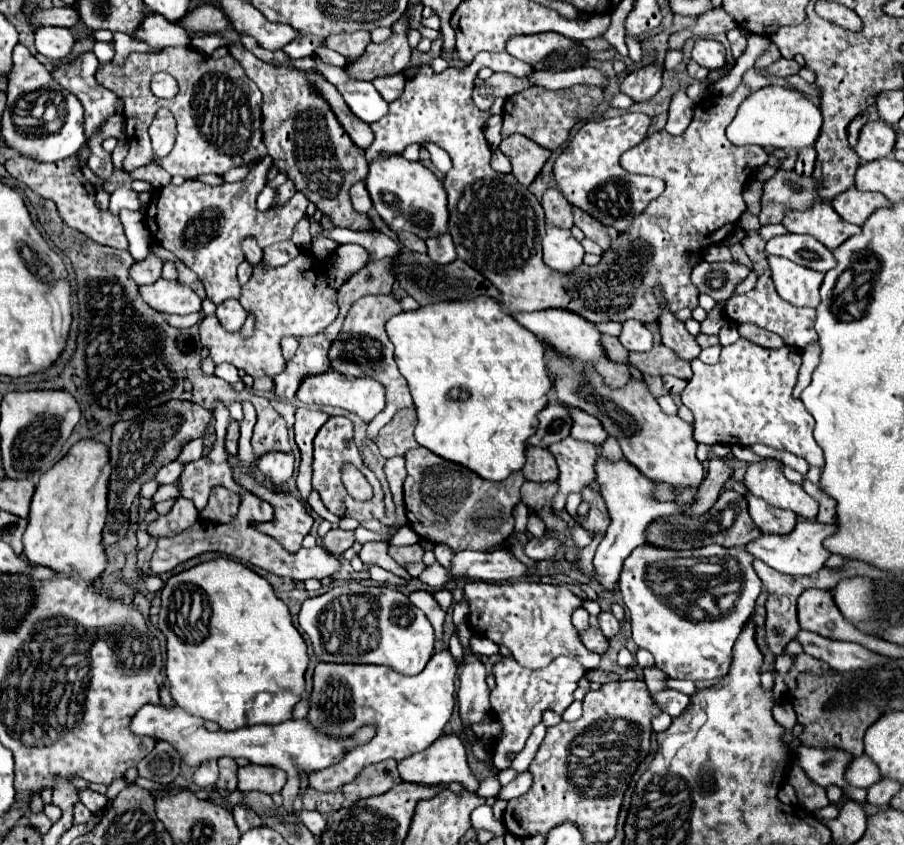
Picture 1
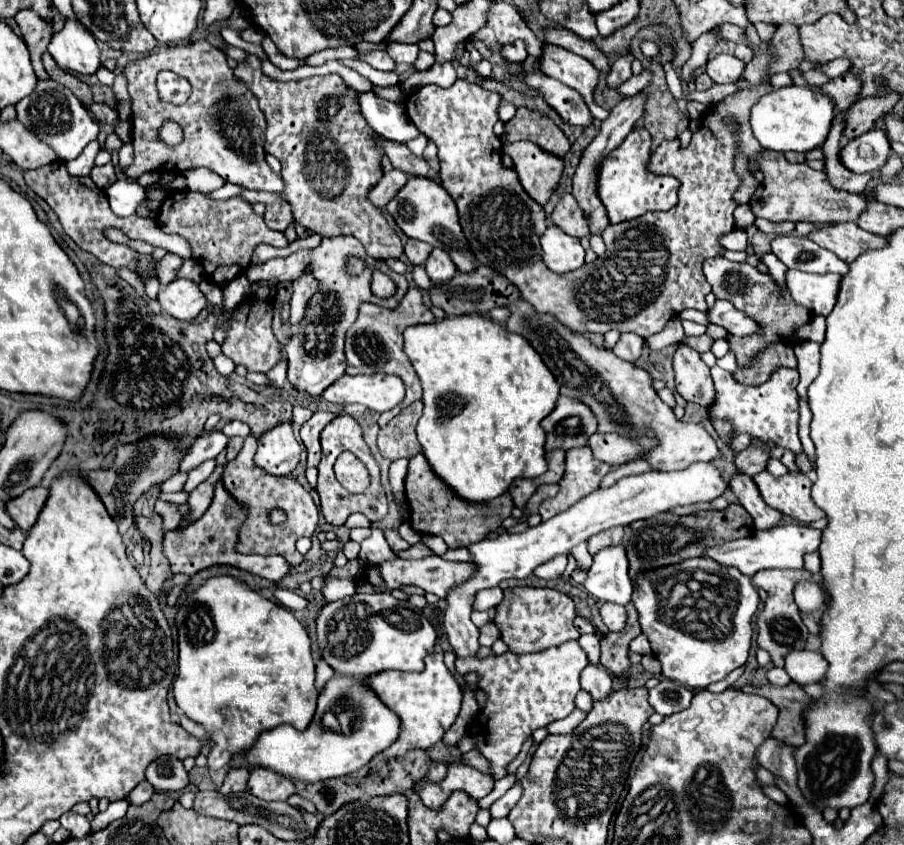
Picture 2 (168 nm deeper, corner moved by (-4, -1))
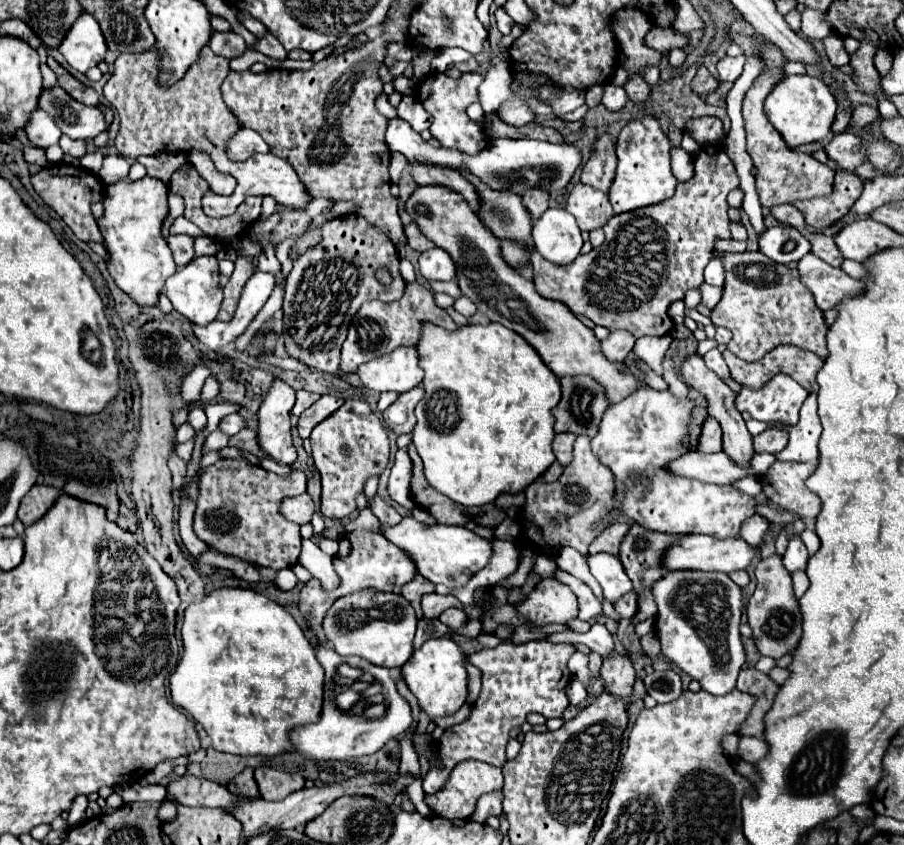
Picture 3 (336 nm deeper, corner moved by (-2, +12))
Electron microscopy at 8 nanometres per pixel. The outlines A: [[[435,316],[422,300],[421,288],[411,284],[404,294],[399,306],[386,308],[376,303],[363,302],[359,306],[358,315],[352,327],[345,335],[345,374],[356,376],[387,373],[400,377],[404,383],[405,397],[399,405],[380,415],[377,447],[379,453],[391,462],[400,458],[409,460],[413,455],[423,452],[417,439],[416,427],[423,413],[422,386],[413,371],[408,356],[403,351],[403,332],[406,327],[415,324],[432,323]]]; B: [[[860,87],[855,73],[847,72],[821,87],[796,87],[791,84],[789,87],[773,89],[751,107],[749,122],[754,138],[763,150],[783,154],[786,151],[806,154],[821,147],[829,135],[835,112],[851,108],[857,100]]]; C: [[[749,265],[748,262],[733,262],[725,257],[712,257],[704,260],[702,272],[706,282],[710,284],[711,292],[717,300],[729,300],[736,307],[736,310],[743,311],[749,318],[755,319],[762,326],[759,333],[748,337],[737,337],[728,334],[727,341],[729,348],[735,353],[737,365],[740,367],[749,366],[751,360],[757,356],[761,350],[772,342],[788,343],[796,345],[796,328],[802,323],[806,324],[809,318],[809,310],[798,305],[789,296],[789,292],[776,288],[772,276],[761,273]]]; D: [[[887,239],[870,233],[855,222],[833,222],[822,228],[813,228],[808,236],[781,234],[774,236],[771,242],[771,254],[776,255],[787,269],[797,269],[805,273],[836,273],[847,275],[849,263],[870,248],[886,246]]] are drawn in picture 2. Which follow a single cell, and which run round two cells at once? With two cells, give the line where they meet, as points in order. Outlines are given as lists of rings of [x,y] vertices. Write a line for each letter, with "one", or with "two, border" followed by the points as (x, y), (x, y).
A: two, border (420, 400), (411, 402), (402, 408), (379, 428)
B: two, border (818, 87), (832, 102), (836, 110)
C: one
D: two, border (806, 237), (823, 248), (827, 248), (848, 264)

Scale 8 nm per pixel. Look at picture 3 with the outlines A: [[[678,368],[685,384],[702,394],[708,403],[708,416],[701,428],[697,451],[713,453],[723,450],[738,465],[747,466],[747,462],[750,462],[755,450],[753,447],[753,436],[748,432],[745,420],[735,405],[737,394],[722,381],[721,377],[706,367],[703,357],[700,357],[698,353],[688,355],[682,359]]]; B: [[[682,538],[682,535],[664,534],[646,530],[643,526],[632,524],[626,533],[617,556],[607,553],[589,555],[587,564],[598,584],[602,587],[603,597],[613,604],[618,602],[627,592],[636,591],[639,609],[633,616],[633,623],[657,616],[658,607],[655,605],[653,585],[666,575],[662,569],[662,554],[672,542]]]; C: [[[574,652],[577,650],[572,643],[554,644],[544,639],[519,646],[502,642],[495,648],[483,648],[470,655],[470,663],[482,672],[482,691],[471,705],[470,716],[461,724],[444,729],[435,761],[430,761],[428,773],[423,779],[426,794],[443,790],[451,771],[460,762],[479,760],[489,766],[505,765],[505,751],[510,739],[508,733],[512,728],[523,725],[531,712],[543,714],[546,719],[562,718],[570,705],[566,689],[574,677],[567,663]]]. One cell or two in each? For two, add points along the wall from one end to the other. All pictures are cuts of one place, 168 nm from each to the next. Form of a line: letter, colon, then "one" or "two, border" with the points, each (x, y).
A: two, border (708, 415), (711, 415), (720, 426), (723, 449)
B: two, border (618, 555), (617, 557), (625, 574), (631, 581), (633, 590)
C: one

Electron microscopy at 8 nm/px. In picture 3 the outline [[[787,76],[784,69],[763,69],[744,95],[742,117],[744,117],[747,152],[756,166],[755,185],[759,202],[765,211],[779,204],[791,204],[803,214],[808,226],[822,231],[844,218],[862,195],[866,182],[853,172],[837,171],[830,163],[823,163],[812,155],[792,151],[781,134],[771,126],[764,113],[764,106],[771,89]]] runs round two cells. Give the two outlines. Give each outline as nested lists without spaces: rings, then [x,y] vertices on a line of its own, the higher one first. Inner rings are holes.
[[[763,69],[744,95],[742,117],[744,117],[747,152],[756,166],[755,185],[758,187],[759,202],[765,211],[779,204],[791,204],[809,198],[826,197],[833,191],[835,167],[823,163],[812,155],[792,151],[781,134],[771,126],[764,113],[764,106],[771,89],[787,76],[784,69]]]
[[[836,170],[830,195],[796,201],[793,205],[803,214],[805,224],[822,231],[851,213],[865,185],[866,182],[853,172]]]

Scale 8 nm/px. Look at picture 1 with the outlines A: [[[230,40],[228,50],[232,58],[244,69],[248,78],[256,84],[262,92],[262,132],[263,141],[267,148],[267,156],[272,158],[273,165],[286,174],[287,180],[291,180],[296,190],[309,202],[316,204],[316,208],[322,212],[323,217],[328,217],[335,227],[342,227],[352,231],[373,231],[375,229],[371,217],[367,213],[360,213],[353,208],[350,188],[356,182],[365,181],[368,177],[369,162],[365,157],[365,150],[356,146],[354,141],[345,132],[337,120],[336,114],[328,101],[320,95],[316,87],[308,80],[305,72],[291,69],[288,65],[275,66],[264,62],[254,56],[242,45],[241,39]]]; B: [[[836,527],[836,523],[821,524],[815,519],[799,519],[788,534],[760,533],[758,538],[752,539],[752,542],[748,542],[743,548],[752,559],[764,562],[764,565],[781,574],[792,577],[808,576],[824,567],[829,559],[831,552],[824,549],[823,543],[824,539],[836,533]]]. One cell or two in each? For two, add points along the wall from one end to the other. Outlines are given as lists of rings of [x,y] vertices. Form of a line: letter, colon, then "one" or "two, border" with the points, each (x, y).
A: one
B: one

